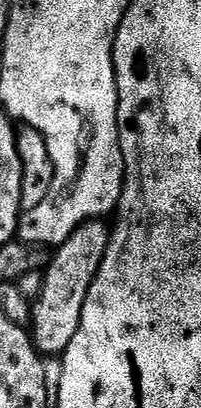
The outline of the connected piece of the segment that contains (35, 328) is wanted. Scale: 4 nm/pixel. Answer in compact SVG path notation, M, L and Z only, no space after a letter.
M92 220L81 224L54 251L49 265L43 275L44 286L38 299L33 302L31 312L30 333L36 350L43 356L62 356L73 336L77 336L77 328L81 324L81 312L85 308L85 300L89 296L89 288L101 268L101 260L105 260L105 252L109 248L112 227L106 221Z

